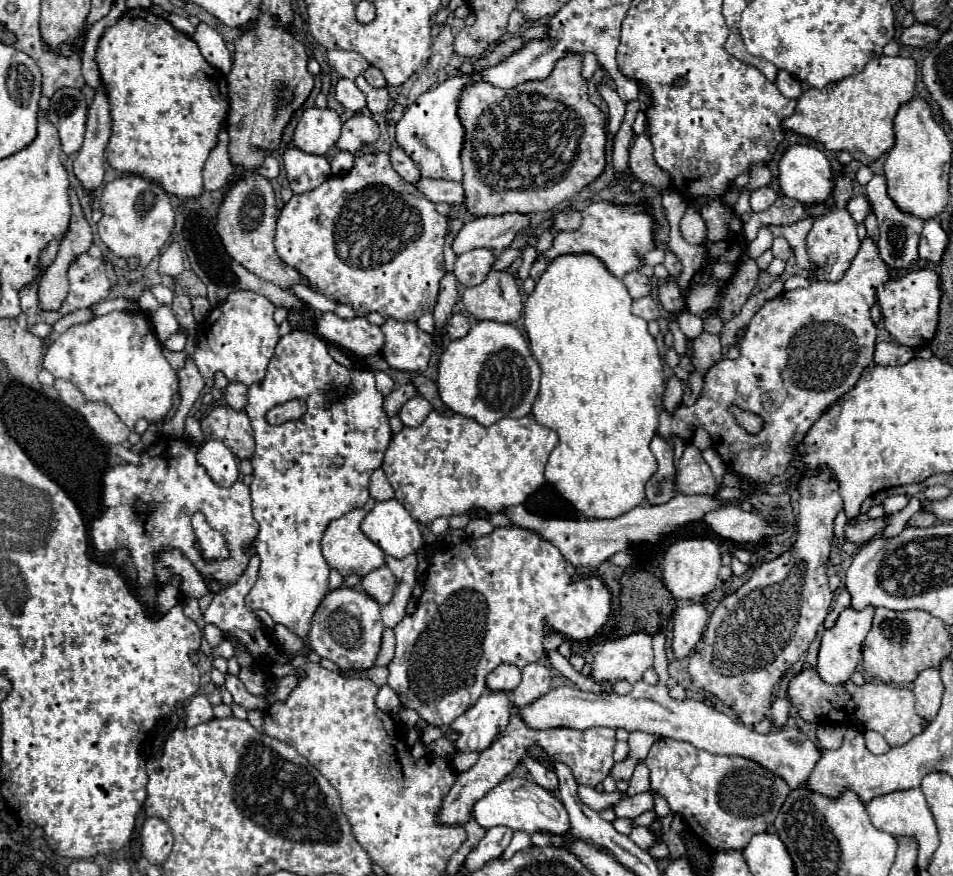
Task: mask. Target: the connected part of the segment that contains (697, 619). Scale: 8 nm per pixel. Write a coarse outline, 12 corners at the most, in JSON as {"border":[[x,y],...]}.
{"border":[[692,601],[672,615],[676,659],[692,653],[708,615]]}

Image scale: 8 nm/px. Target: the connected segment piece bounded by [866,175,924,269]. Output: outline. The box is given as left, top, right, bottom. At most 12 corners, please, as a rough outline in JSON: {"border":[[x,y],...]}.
{"border":[[884,175],[866,185],[888,269],[918,263],[922,223],[892,203]]}

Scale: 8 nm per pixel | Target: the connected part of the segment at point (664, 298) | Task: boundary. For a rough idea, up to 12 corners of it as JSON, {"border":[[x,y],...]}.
{"border":[[674,281],[658,289],[662,307],[670,313],[686,303]]}

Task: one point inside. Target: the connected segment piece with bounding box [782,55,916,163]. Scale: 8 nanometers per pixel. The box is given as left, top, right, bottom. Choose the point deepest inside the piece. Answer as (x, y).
(855, 115)

